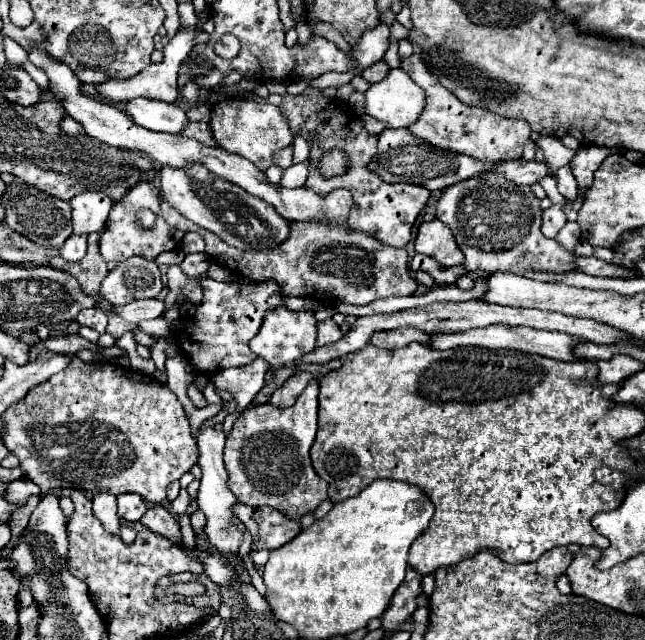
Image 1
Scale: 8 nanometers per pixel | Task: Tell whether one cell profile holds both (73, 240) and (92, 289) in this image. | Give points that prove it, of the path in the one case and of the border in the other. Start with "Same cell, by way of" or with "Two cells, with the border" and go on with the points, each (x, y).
Two cells, with the border (59, 256), (64, 261), (67, 262), (75, 263), (81, 261), (86, 256), (87, 253), (88, 237)

